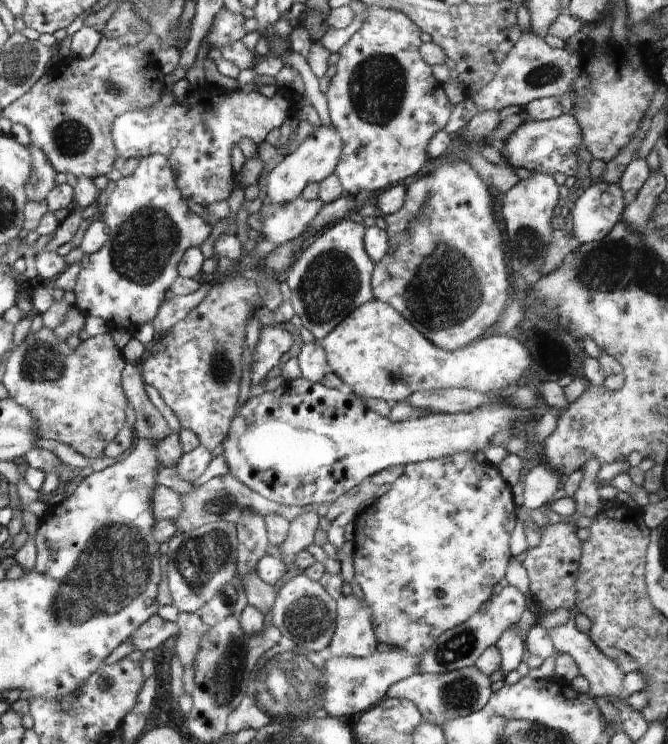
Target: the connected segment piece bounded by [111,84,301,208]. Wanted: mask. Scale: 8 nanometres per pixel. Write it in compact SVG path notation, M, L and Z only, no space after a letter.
M203 85L190 89L185 98L177 98L173 105L164 107L162 102L154 102L146 108L138 108L131 112L124 112L112 122L112 142L116 148L116 154L123 159L148 157L160 154L166 156L172 174L176 178L176 186L185 201L192 202L203 207L213 207L216 203L227 201L238 192L235 182L235 174L232 169L232 148L242 138L250 138L255 144L265 141L270 131L281 128L287 118L298 119L301 110L298 95L284 86L277 86L277 91L272 98L266 98L258 90L251 87L227 90L220 86Z

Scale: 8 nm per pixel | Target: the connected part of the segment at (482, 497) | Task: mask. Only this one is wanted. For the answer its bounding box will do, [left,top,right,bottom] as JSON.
[349,452,518,657]

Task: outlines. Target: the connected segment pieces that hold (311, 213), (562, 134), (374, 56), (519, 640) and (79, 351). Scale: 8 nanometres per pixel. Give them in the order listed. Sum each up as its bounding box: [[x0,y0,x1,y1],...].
[[258,196,325,246],[502,113,584,177],[324,4,454,196],[495,625,526,674],[2,327,127,459]]

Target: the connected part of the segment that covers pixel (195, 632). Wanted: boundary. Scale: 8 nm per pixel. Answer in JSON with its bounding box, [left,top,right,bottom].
[175,612,208,667]

